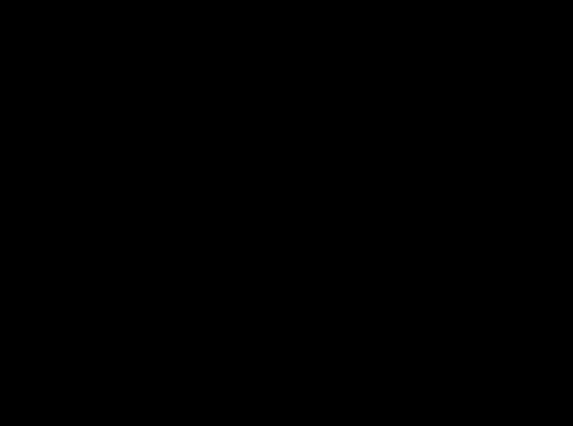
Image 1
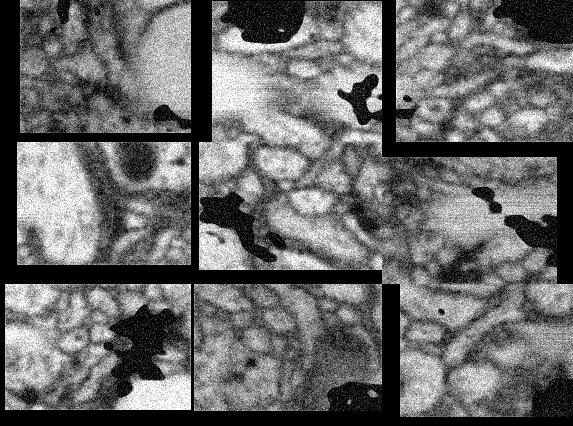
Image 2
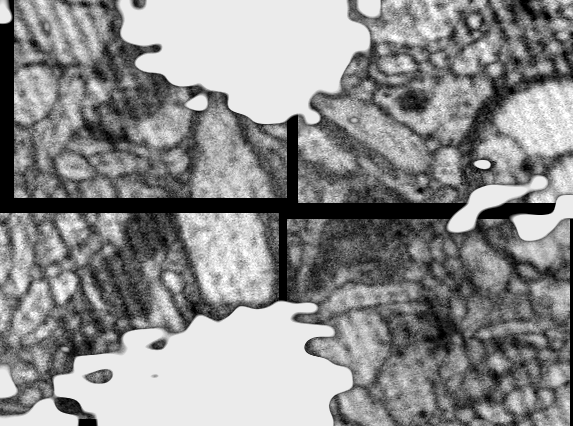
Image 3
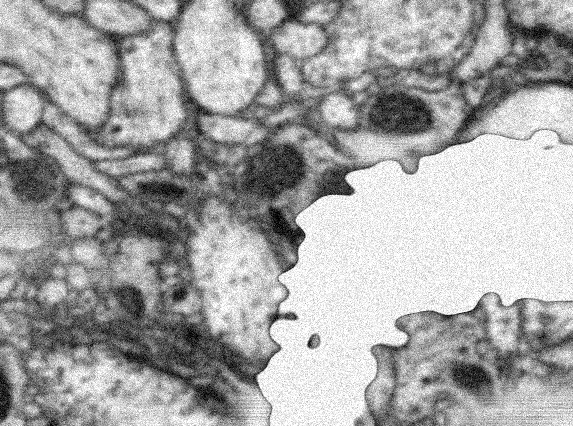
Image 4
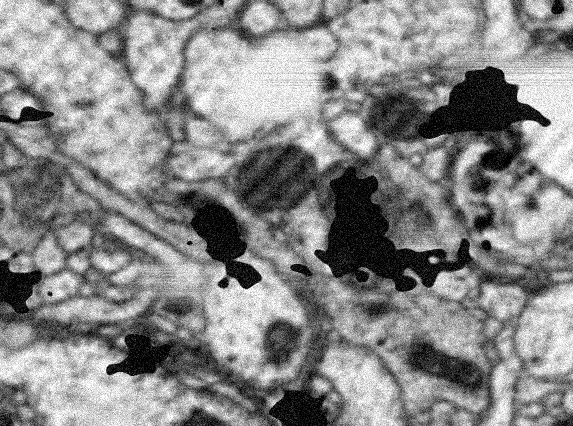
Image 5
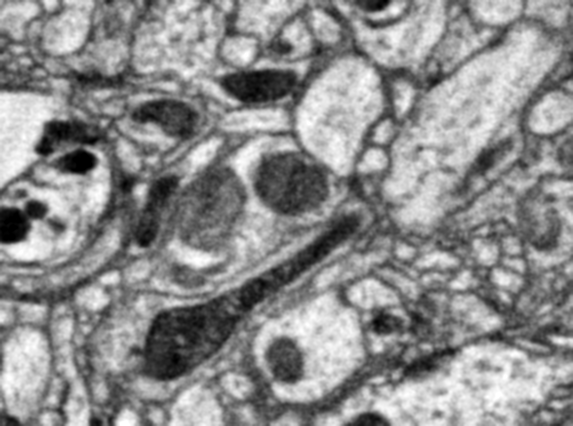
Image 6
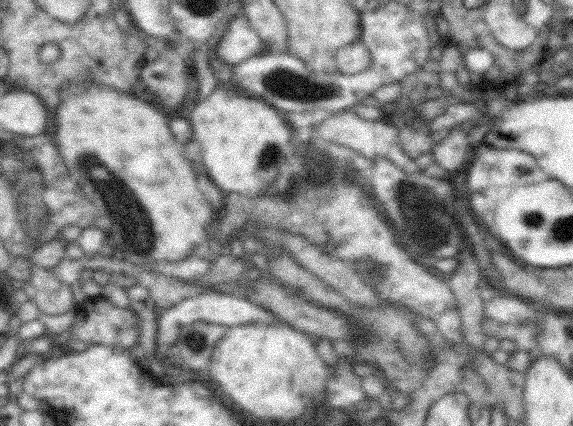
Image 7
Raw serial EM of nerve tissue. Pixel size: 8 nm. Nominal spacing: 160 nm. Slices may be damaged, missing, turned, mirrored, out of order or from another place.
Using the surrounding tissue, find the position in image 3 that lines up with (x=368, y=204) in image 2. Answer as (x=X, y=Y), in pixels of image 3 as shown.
(x=371, y=66)

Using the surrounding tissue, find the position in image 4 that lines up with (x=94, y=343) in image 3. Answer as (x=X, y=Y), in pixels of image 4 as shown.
(x=102, y=351)

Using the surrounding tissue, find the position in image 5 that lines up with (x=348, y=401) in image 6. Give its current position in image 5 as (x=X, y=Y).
(x=224, y=401)

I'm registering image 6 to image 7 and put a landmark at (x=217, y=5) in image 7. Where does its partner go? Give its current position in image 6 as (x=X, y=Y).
(x=355, y=5)

